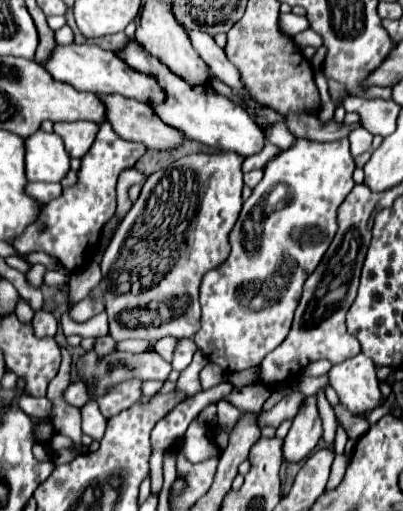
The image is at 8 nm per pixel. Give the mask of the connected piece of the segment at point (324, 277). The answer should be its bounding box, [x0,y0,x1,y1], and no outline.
[254,185,380,387]

